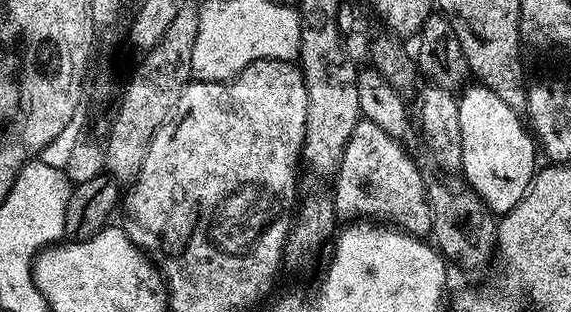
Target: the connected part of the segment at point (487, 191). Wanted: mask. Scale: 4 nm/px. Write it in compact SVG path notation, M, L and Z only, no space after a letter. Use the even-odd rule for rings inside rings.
M470 84L460 94L459 127L463 127L461 173L469 180L466 181L468 188L497 215L510 213L515 203L523 199L539 168L538 146L530 130L526 126L525 130L517 117L520 117L518 110L507 107L507 103L503 103L503 99L499 99L499 95L495 95L495 91L486 85Z

